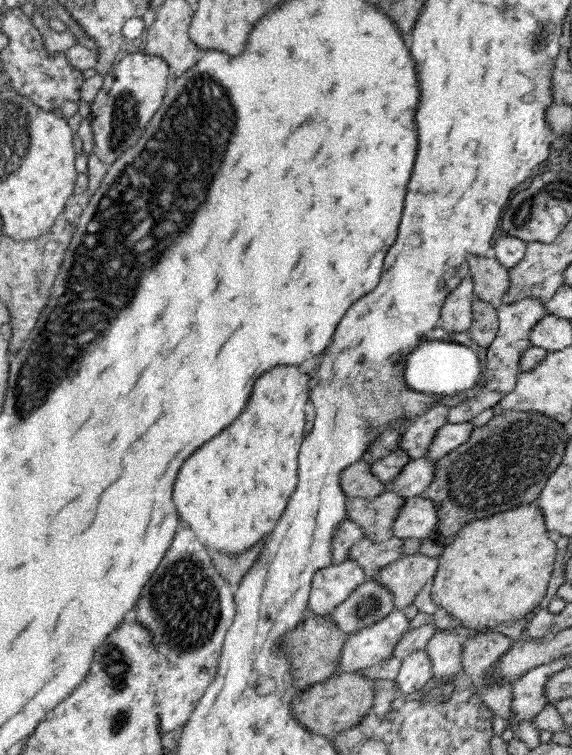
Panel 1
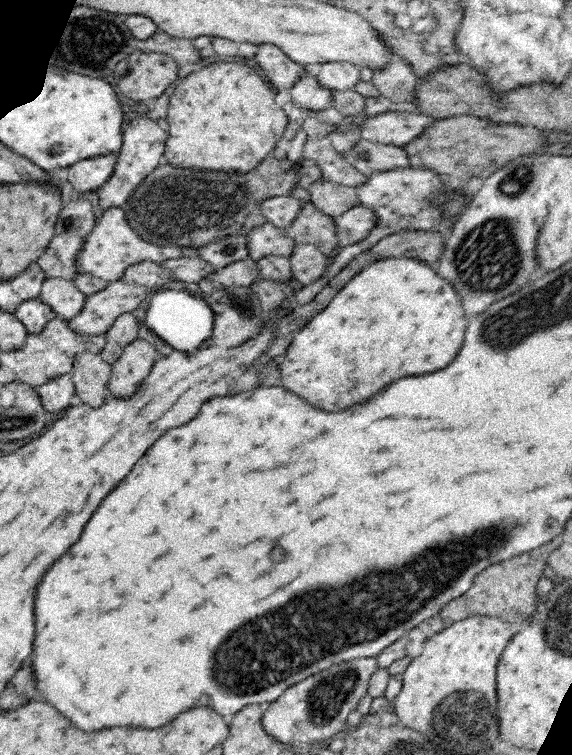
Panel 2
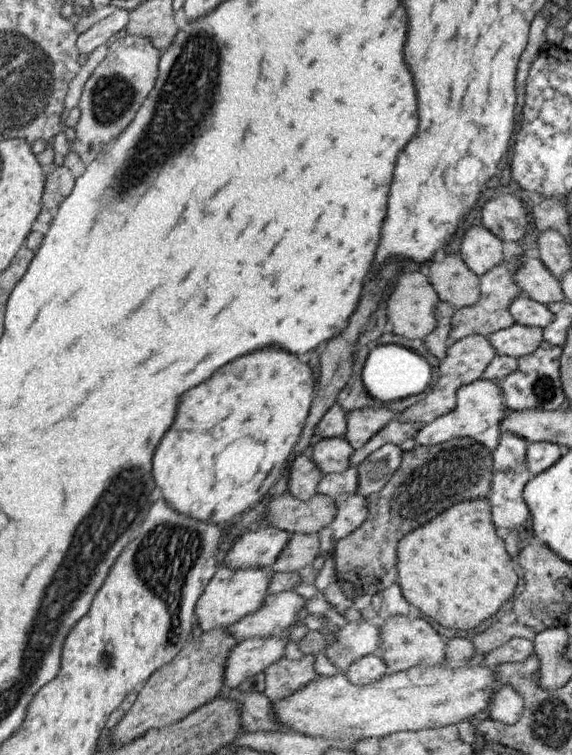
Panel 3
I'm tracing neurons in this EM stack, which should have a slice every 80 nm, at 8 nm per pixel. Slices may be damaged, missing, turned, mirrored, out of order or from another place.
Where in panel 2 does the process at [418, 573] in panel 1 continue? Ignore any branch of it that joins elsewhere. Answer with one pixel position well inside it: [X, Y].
[321, 149]

